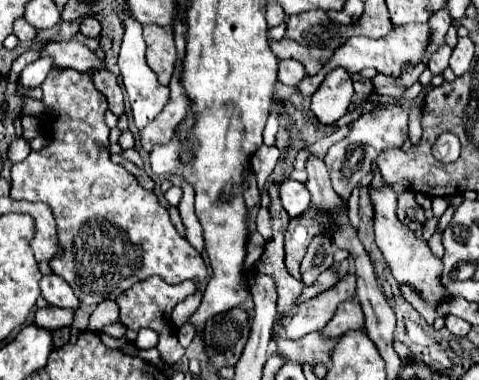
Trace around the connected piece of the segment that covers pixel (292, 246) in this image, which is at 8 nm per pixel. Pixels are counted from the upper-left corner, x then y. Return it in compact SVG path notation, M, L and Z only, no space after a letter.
M303 214L299 218L293 218L287 226L287 232L285 232L285 266L287 266L289 274L297 280L301 280L299 264L301 264L303 254L307 250L307 242L311 242L311 238L315 234L319 234L319 230L331 232L331 228L325 228L321 222L317 222L313 218L313 214Z

